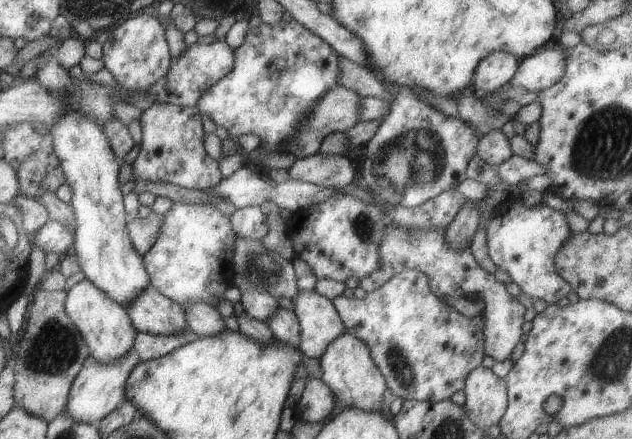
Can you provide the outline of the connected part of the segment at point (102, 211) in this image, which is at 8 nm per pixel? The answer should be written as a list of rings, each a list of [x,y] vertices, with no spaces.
[[[67,109],[49,129],[66,183],[73,191],[70,203],[75,217],[73,251],[79,259],[79,267],[97,289],[127,309],[131,301],[149,287],[150,277],[127,233],[129,219],[123,203],[124,193],[119,185],[121,161],[111,151],[104,127],[97,125],[91,117]]]

